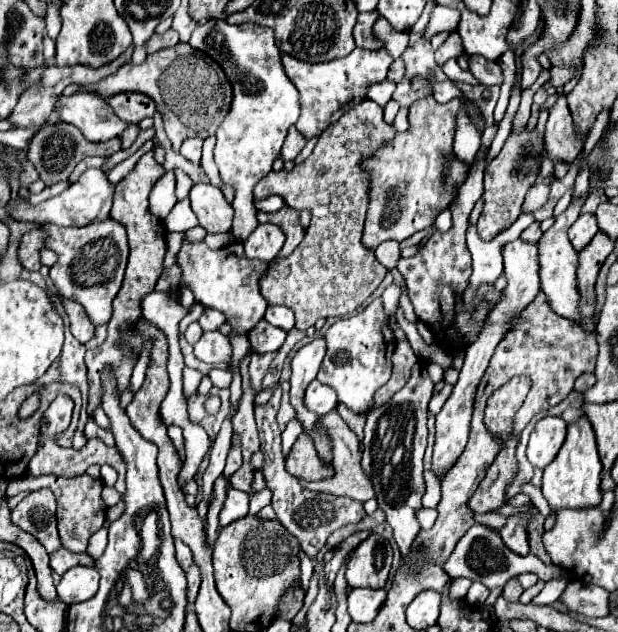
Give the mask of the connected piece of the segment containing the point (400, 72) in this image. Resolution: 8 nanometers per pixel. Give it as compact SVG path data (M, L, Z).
M397 58L393 64L391 64L391 70L389 70L389 80L391 82L399 82L401 78L405 76L405 64L403 64L403 58Z

